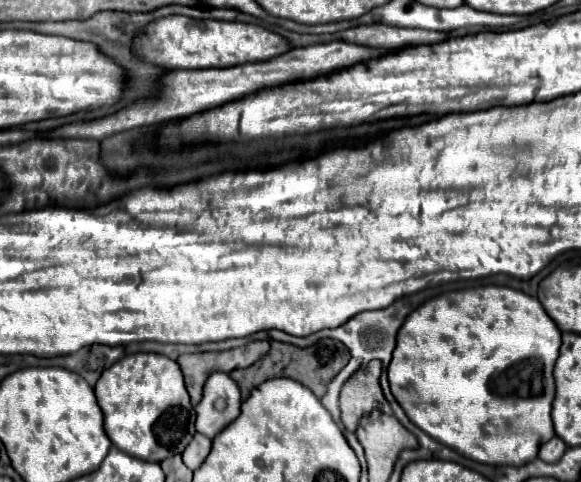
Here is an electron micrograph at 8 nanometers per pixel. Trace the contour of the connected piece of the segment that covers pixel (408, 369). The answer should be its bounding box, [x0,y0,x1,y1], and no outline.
[386,286,562,466]

